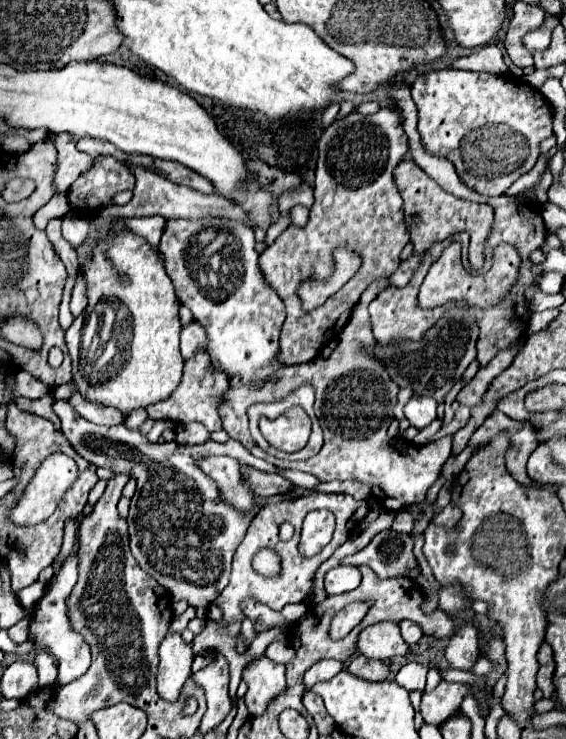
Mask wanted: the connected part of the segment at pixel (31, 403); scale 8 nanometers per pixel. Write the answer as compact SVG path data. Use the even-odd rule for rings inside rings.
M44 395L44 397L40 397L40 399L28 399L28 397L18 397L18 399L16 399L16 405L18 405L20 411L28 411L28 413L46 417L46 419L50 419L50 421L54 423L54 427L58 429L58 419L54 417L52 403L54 403L54 397L52 397L52 395Z

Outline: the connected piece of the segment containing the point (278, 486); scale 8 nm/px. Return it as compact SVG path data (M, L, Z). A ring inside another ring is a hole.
M246 467L246 477L250 477L250 481L254 481L254 485L258 485L258 497L282 495L294 487L288 479L284 479L278 473L262 473L252 467Z

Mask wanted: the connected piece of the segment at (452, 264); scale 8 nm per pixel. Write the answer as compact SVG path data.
M452 243L450 247L444 249L444 253L440 255L440 259L436 263L432 263L420 293L418 293L418 305L422 309L434 309L434 307L442 307L448 301L464 301L480 311L492 309L496 305L502 303L502 299L510 293L511 287L515 284L519 277L522 259L516 251L516 247L512 245L500 245L493 254L493 264L488 272L484 275L472 276L462 267L460 261L460 245Z

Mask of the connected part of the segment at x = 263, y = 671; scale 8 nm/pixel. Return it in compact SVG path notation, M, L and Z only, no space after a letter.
M262 657L246 667L242 679L248 683L246 707L250 715L258 717L266 711L270 701L286 689L286 667Z

